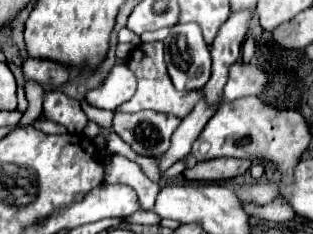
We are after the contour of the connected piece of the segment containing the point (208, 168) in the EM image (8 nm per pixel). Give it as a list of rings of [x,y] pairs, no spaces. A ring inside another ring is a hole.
[[[213,158],[197,162],[193,168],[185,170],[187,180],[225,180],[245,174],[253,164],[253,158]]]

